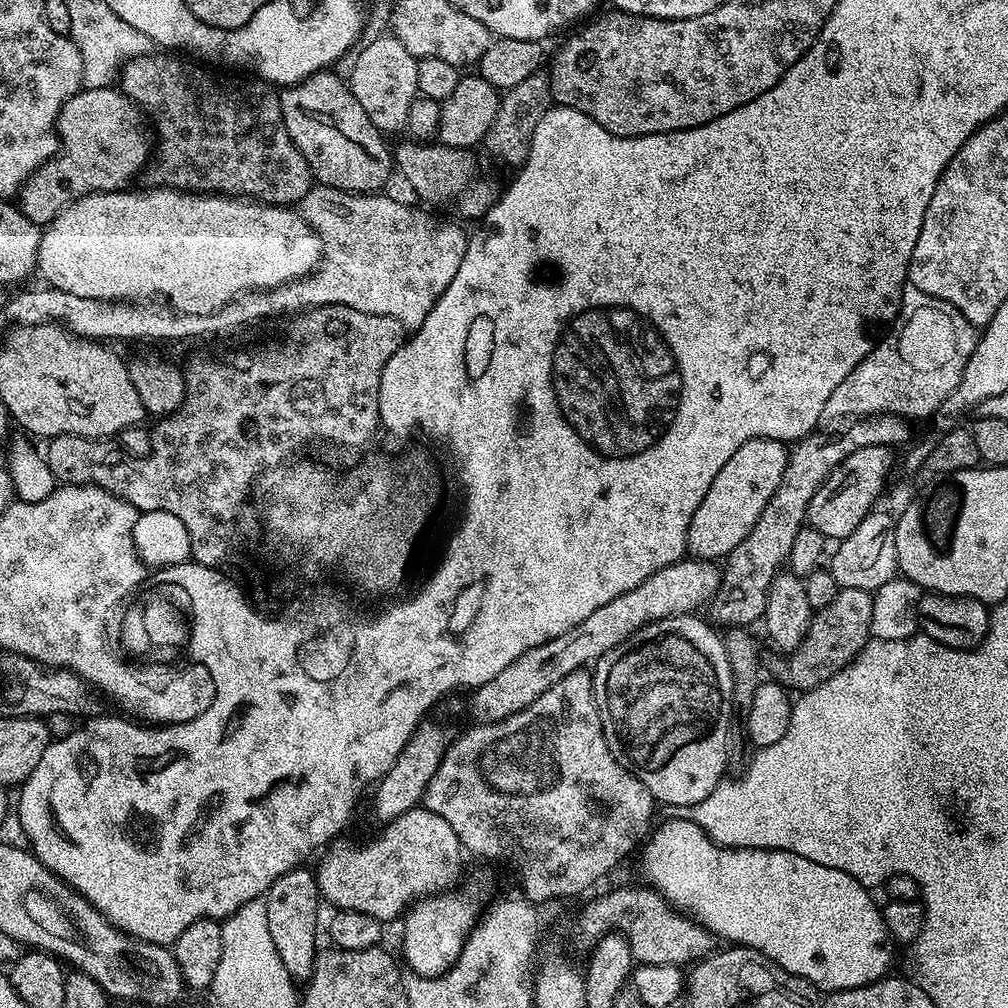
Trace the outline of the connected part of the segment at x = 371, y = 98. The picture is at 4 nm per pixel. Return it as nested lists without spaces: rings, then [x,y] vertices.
[[[391,34],[380,36],[362,48],[355,53],[356,61],[352,64],[352,73],[346,76],[346,83],[354,98],[358,98],[359,105],[366,110],[366,118],[370,118],[380,133],[403,133],[408,127],[410,106],[418,99],[417,57],[412,56],[410,50],[406,50],[406,46]]]

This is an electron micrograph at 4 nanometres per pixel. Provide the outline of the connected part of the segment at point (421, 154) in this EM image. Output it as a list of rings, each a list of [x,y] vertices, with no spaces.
[[[420,142],[407,143],[394,148],[394,164],[418,199],[428,204],[452,204],[456,200],[456,208],[462,215],[475,218],[483,217],[496,203],[497,189],[492,189],[488,184],[480,184],[476,188],[476,160],[469,149],[447,148],[439,142],[427,146]]]

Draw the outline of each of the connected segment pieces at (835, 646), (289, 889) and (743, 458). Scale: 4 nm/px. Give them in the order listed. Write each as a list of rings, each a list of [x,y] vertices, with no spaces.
[[[841,588],[830,606],[819,609],[808,623],[803,642],[787,657],[780,668],[779,683],[795,690],[817,688],[826,678],[834,678],[858,653],[872,636],[872,593],[857,588]]]
[[[301,866],[282,874],[270,885],[266,895],[266,914],[270,926],[270,938],[274,938],[274,946],[282,958],[282,966],[297,981],[307,981],[312,975],[312,966],[318,955],[316,948],[316,919],[320,916],[322,897],[316,885],[313,869]]]
[[[766,438],[746,442],[730,454],[730,462],[718,470],[718,478],[710,482],[706,498],[698,502],[698,510],[694,510],[694,518],[690,518],[686,552],[691,559],[723,561],[738,542],[754,530],[754,522],[758,522],[762,510],[766,510],[766,502],[770,502],[774,492],[785,483],[788,454],[789,449],[781,441]]]

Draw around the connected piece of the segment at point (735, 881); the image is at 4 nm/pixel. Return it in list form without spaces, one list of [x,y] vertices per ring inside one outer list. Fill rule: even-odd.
[[[691,819],[668,820],[643,845],[644,876],[673,908],[689,915],[713,937],[758,950],[782,970],[809,980],[821,993],[861,988],[889,975],[892,948],[881,905],[872,901],[867,887],[834,866],[818,866],[810,858],[773,848],[722,848]]]

